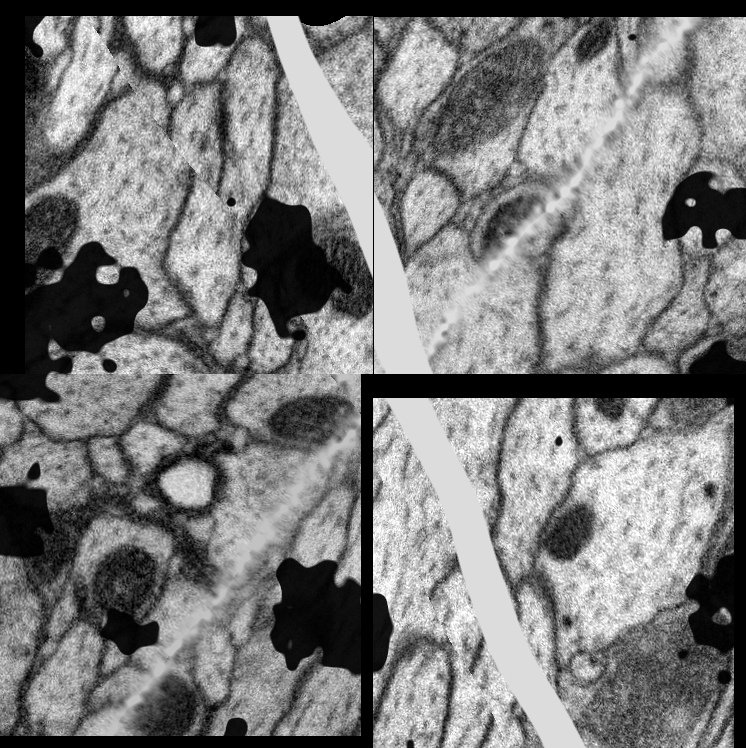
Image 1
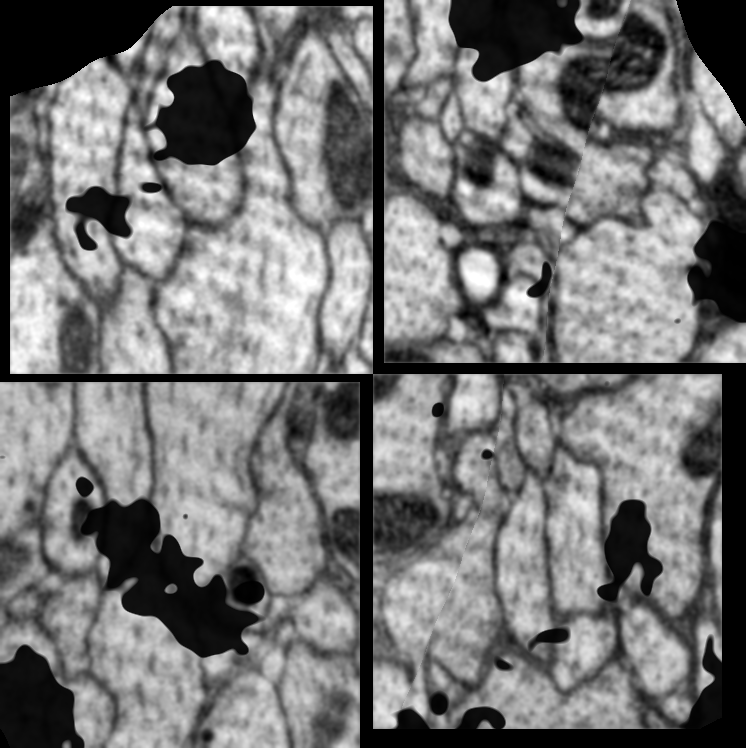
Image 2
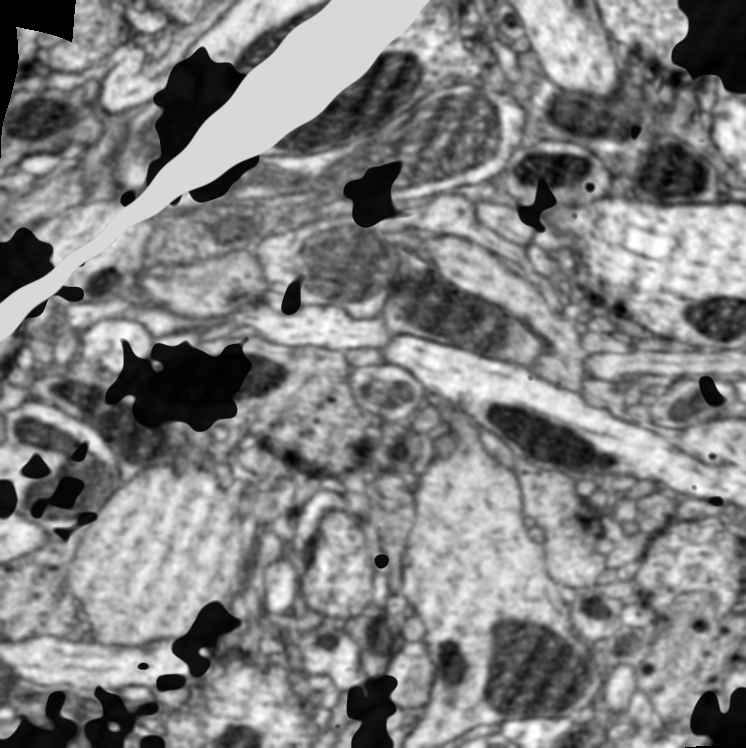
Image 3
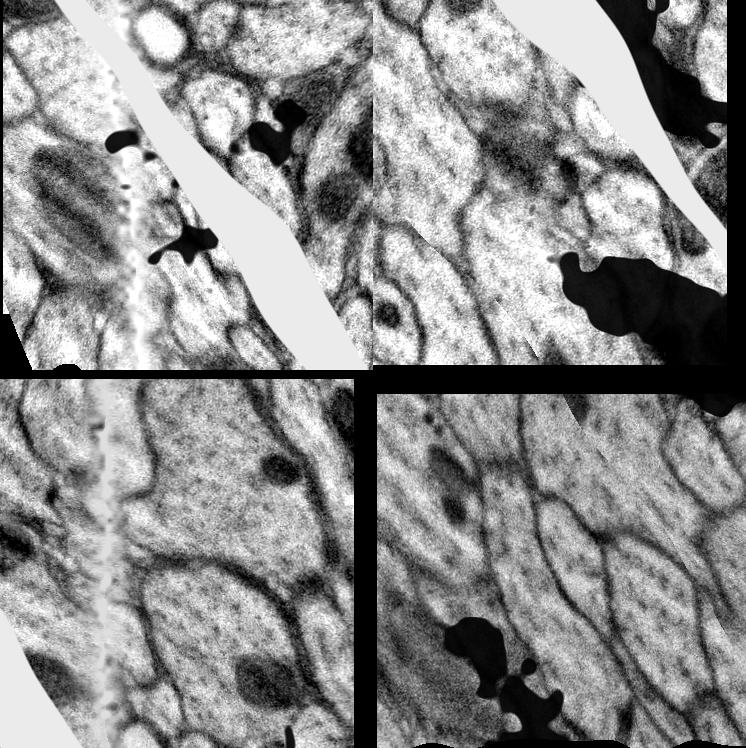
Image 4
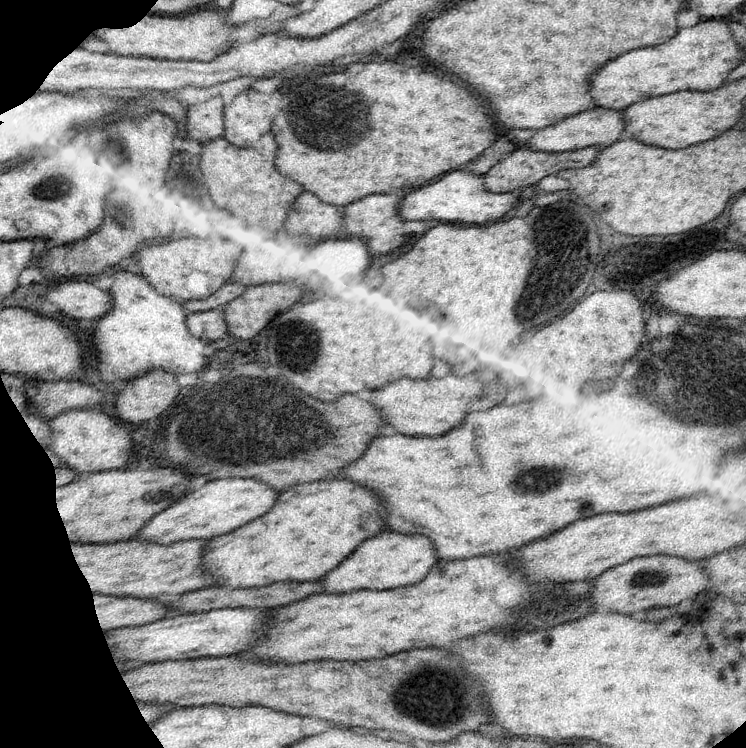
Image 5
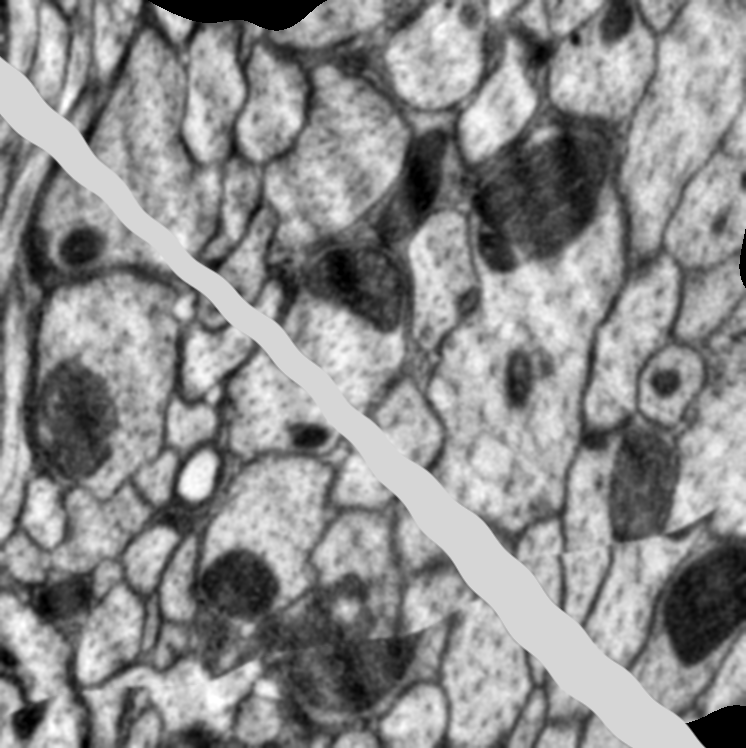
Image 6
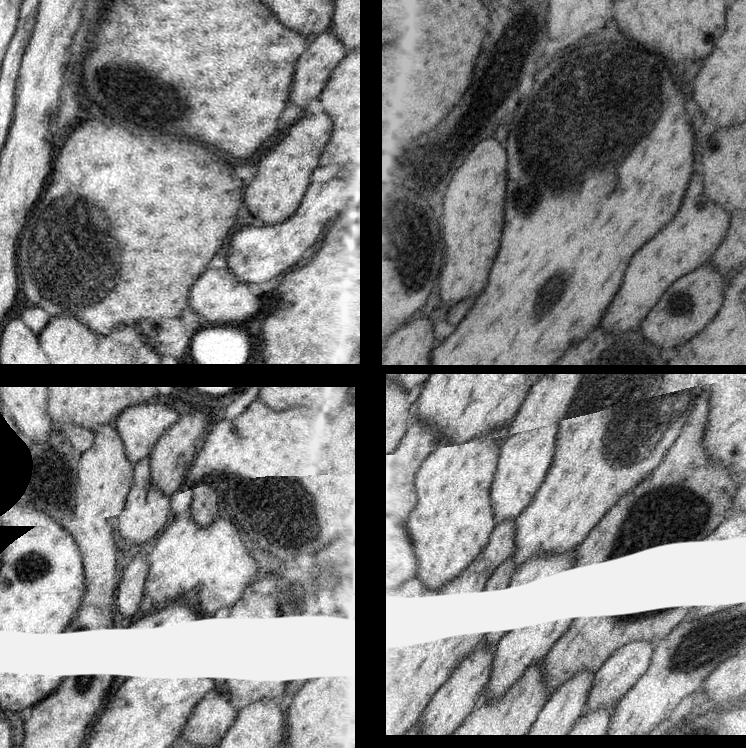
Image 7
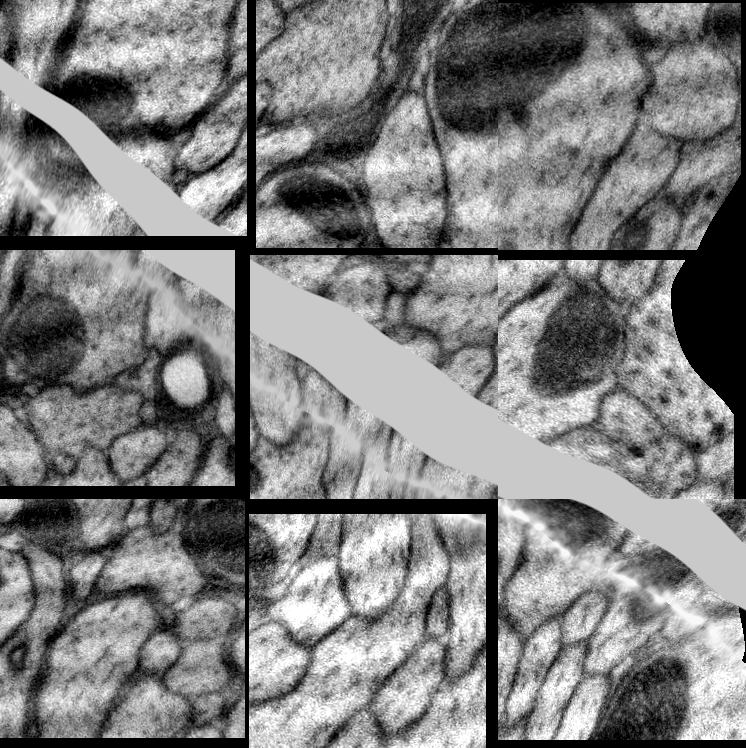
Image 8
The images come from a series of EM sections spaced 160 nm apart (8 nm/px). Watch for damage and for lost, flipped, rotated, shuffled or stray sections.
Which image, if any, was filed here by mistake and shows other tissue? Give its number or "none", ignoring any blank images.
3

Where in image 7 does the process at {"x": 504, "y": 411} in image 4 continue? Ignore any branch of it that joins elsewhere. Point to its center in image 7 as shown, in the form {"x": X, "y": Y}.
{"x": 687, "y": 243}

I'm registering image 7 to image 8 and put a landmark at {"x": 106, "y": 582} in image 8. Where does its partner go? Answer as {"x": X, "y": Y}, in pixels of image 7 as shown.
{"x": 157, "y": 571}

